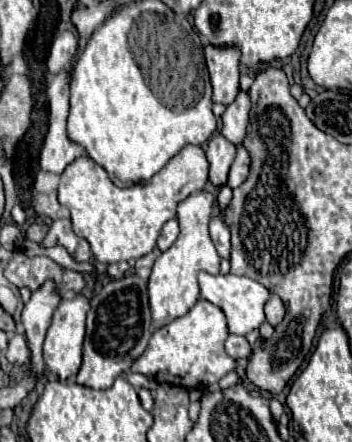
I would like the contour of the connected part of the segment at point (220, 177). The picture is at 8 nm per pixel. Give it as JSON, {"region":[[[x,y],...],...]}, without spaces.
{"region":[[[213,134],[211,140],[207,142],[207,160],[211,164],[211,170],[209,170],[209,180],[213,184],[225,184],[227,182],[227,174],[229,174],[229,168],[235,160],[235,144],[225,140],[225,136],[221,134]]]}

